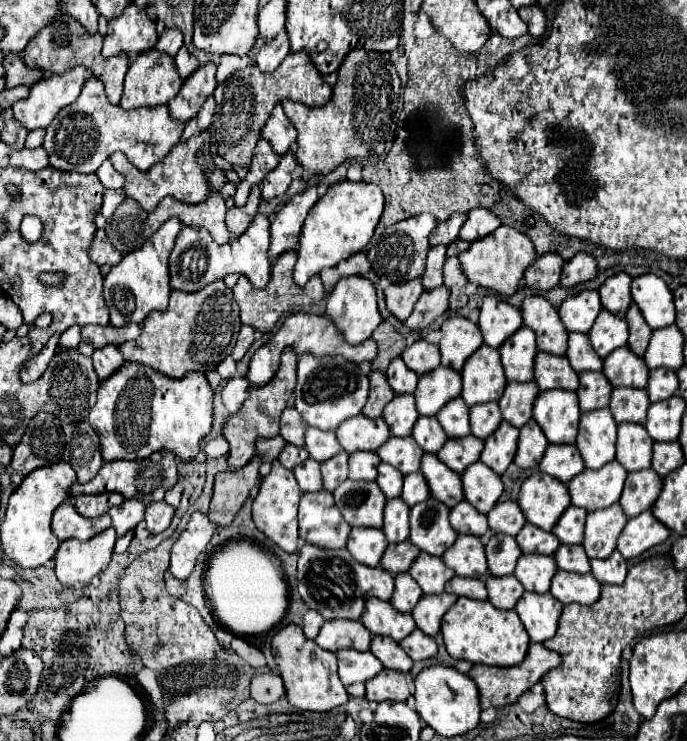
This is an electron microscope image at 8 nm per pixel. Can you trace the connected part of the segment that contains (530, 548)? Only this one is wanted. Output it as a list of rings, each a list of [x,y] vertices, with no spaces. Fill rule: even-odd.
[[[527,523],[523,527],[523,531],[519,531],[519,535],[515,537],[517,545],[521,547],[523,553],[541,553],[541,555],[553,555],[557,551],[557,547],[561,545],[559,539],[553,533],[547,533],[531,523]]]

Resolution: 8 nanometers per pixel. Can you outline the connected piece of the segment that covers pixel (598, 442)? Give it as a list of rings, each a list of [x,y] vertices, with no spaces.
[[[597,409],[581,413],[577,449],[585,461],[585,467],[599,469],[607,461],[615,459],[617,423],[609,409]]]

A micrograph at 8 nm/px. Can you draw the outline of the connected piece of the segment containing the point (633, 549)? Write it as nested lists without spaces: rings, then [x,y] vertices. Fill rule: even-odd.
[[[643,511],[637,517],[631,517],[617,539],[617,549],[625,559],[639,557],[653,545],[663,543],[669,537],[669,529],[659,523],[651,511]]]

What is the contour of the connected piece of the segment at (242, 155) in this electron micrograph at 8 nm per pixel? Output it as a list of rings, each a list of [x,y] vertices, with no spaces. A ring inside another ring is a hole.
[[[297,51],[289,53],[281,65],[273,73],[263,73],[259,71],[257,65],[247,65],[245,69],[235,71],[229,79],[217,85],[215,89],[215,101],[217,101],[217,111],[211,121],[211,135],[217,143],[217,151],[223,159],[235,165],[249,165],[253,157],[255,143],[261,137],[263,123],[271,115],[273,107],[283,99],[289,97],[293,101],[301,101],[305,105],[323,105],[331,97],[331,87],[329,83],[323,81],[323,75],[313,67],[315,63],[311,57],[307,57],[307,51]]]

